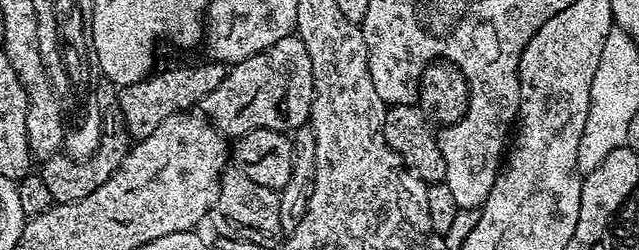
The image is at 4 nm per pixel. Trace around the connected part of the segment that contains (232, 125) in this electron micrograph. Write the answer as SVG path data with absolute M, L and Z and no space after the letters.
M293 34L266 46L262 54L231 65L220 83L198 106L209 124L225 138L239 138L250 130L278 130L295 133L312 119L314 74L310 54L299 36Z

